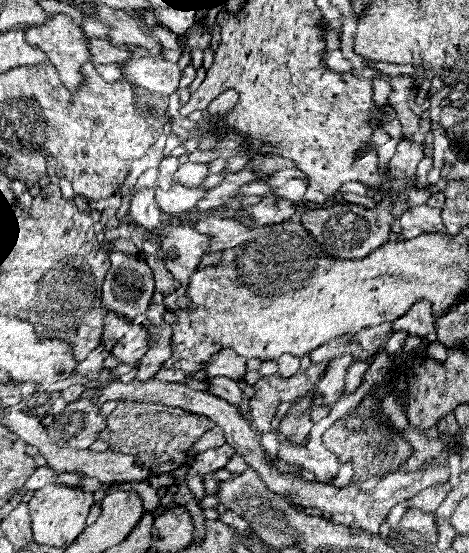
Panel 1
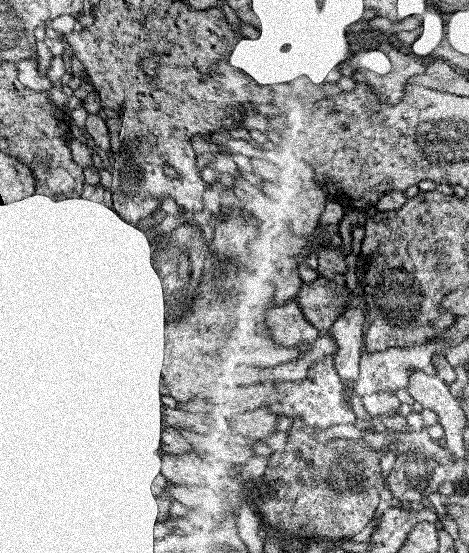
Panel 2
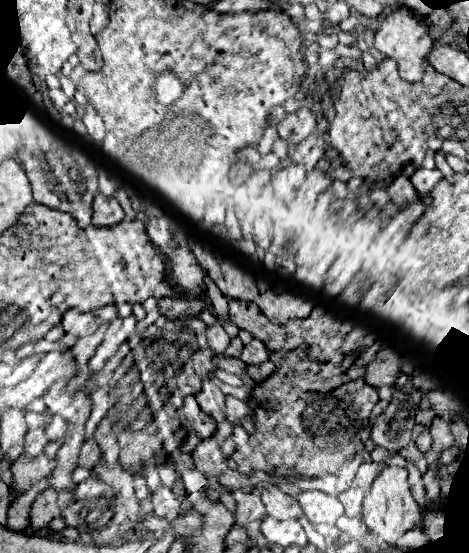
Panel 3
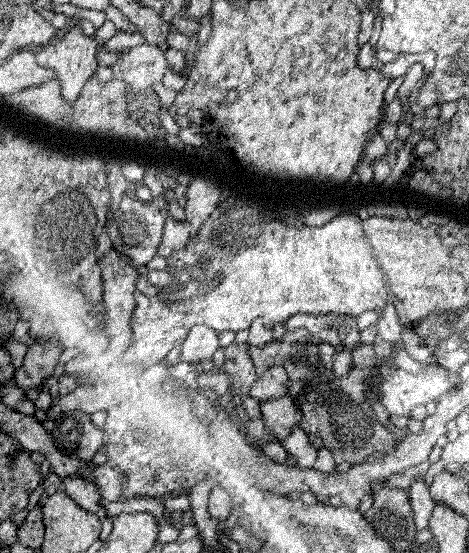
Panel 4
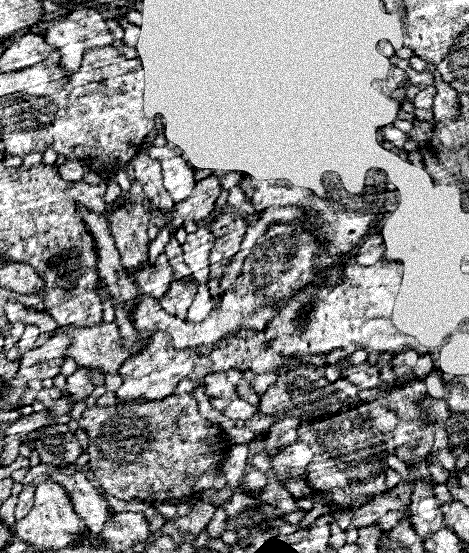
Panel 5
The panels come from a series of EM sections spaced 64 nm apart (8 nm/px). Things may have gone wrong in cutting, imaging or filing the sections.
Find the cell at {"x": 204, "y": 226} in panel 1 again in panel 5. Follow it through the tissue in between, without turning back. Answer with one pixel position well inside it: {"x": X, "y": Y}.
{"x": 228, "y": 229}

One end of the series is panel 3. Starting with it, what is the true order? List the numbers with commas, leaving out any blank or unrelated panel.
3, 5, 2, 4, 1

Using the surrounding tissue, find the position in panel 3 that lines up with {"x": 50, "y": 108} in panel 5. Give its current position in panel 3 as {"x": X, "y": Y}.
{"x": 432, "y": 115}

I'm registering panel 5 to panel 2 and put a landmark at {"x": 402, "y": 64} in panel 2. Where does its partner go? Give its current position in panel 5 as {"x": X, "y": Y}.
{"x": 69, "y": 33}

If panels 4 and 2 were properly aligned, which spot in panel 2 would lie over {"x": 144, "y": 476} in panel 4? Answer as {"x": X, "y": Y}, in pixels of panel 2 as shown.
{"x": 341, "y": 516}

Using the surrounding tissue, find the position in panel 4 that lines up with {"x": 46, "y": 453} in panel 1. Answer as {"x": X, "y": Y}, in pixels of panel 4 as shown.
{"x": 50, "y": 459}

